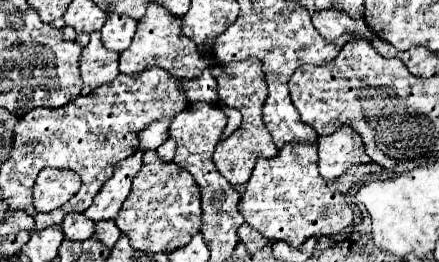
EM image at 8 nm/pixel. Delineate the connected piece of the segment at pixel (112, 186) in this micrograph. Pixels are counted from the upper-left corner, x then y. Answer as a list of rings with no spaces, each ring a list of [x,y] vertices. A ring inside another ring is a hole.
[[[136,152],[134,156],[130,156],[126,160],[120,160],[114,166],[112,178],[94,196],[92,206],[84,210],[84,216],[88,216],[94,222],[116,218],[118,212],[120,212],[120,208],[122,208],[122,202],[130,194],[132,178],[136,176],[138,170],[140,170],[140,152]]]

